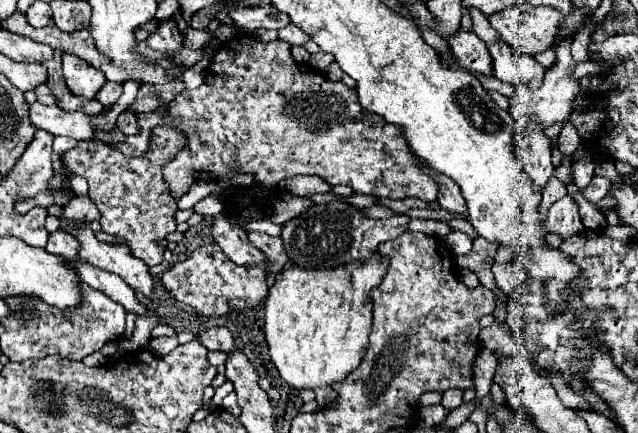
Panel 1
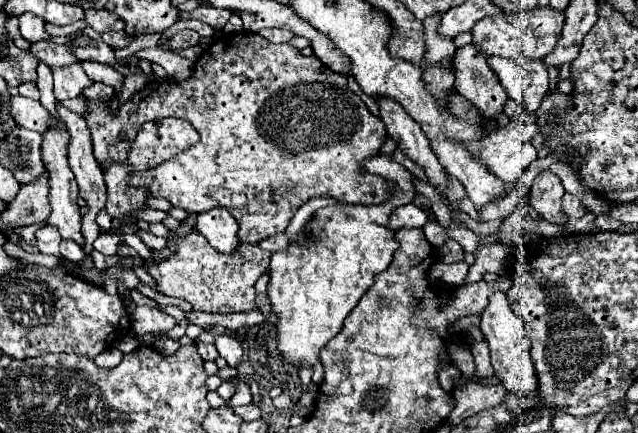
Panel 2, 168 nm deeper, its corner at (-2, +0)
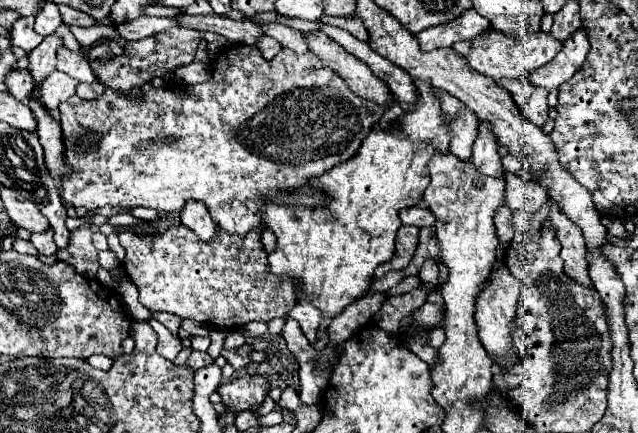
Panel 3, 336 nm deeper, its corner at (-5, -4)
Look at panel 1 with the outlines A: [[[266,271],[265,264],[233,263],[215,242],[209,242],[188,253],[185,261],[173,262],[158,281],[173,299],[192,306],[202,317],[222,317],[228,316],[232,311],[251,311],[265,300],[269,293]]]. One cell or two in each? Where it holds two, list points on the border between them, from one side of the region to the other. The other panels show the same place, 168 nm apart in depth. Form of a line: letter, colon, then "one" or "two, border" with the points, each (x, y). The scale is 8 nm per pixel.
A: one

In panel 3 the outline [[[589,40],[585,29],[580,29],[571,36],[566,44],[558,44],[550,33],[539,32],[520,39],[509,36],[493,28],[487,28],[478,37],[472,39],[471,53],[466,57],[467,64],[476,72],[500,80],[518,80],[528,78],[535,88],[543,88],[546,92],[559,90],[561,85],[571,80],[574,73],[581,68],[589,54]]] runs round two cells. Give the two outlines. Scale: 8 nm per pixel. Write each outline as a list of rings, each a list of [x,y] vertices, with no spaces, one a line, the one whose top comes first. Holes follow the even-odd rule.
[[[487,28],[478,37],[472,39],[471,53],[466,58],[471,69],[499,82],[500,80],[528,78],[535,69],[554,60],[561,48],[562,44],[558,44],[558,41],[551,37],[550,33],[540,31],[527,36],[526,39],[520,39],[518,36],[509,36],[493,28]]]
[[[582,28],[571,36],[566,44],[562,44],[561,51],[554,60],[535,69],[534,73],[529,75],[529,83],[535,88],[543,88],[546,92],[559,90],[559,87],[571,80],[574,73],[581,68],[589,54],[589,48],[587,33]]]

